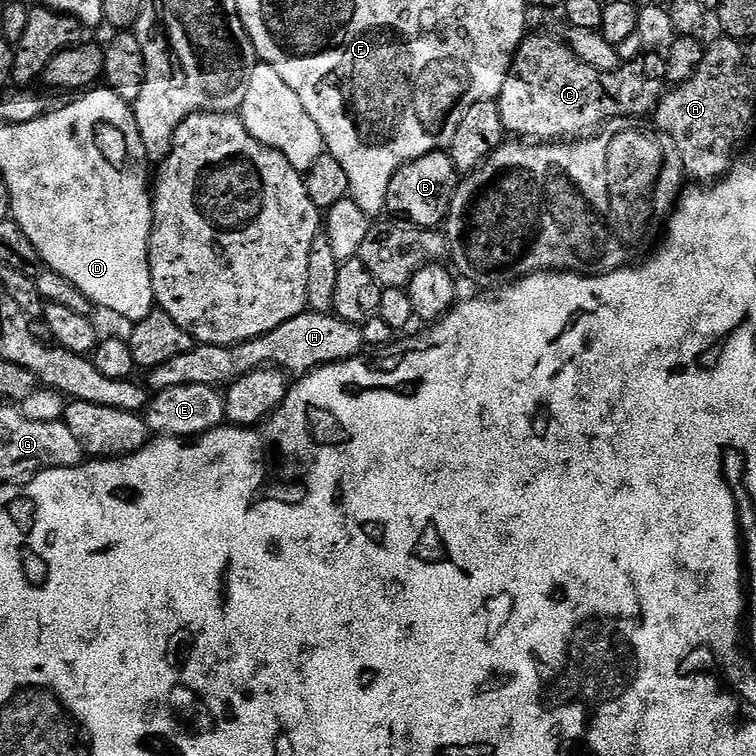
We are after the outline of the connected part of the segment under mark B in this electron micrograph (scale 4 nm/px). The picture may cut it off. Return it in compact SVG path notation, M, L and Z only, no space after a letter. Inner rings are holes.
M433 150L420 158L409 160L390 178L386 208L393 217L403 218L420 228L436 230L448 219L450 202L456 193L458 173L451 155Z

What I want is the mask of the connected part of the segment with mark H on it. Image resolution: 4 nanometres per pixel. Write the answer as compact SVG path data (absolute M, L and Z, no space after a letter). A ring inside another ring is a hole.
M305 310L290 318L290 322L282 322L282 326L270 330L270 334L262 334L241 344L196 344L186 350L186 354L178 354L165 364L152 365L146 384L153 393L168 390L170 386L190 384L216 388L233 384L238 378L250 374L250 370L265 366L283 368L288 374L303 374L314 371L321 364L350 360L361 355L364 347L364 334L357 325L346 322L332 312Z

